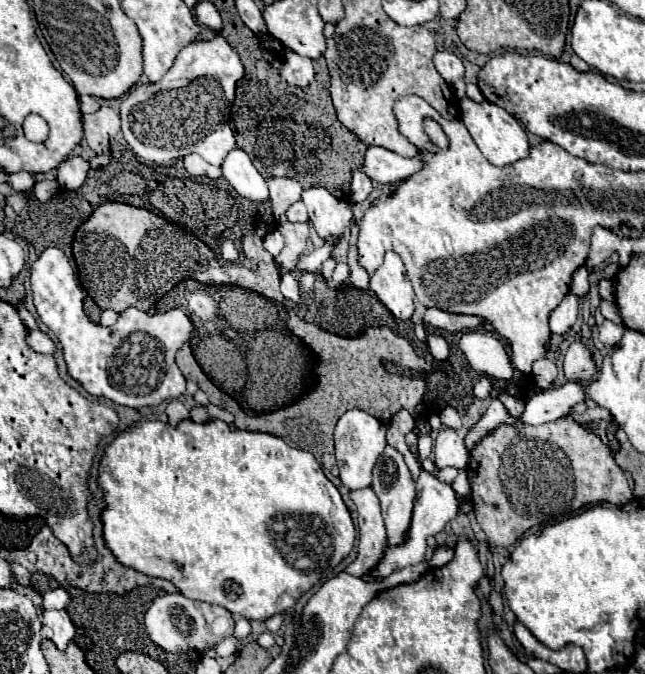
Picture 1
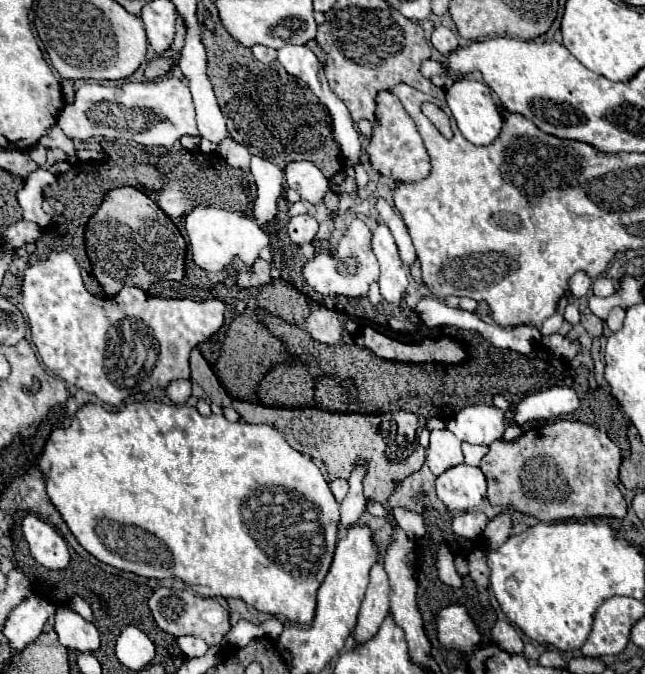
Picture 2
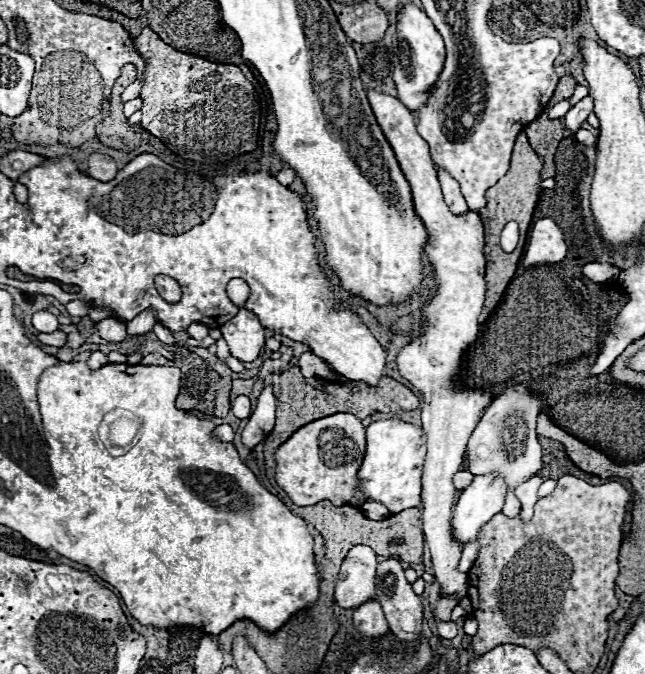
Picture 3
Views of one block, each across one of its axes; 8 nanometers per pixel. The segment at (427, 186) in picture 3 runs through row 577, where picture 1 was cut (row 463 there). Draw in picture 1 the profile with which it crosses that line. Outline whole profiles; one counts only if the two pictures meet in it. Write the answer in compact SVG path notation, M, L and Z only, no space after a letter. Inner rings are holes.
M442 428L434 440L434 464L436 468L466 468L470 452L464 446L464 440L450 428Z

